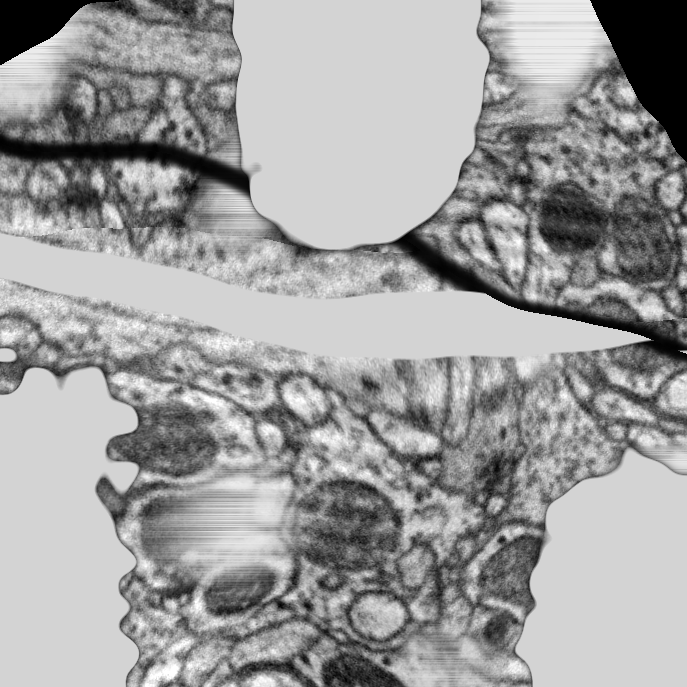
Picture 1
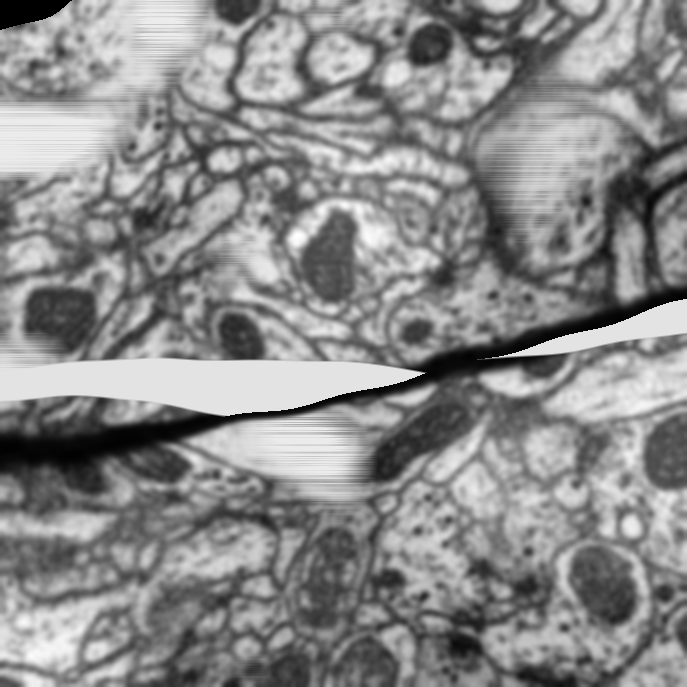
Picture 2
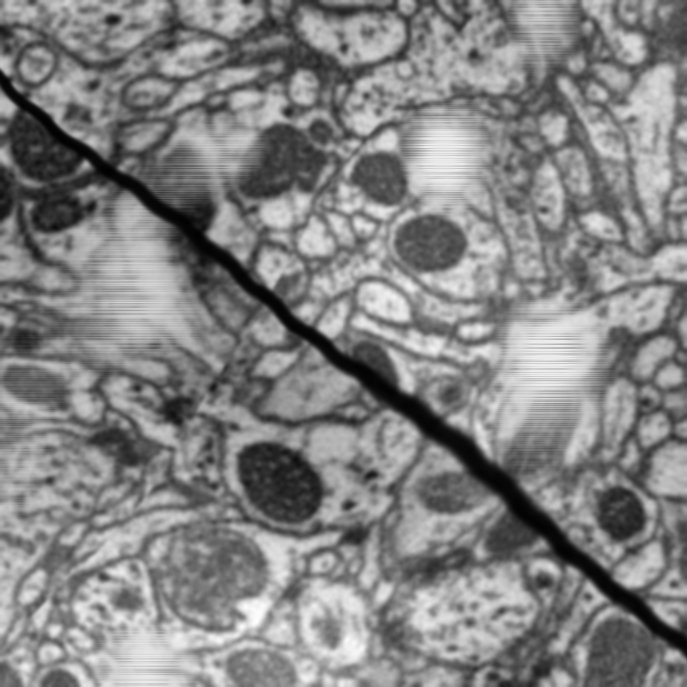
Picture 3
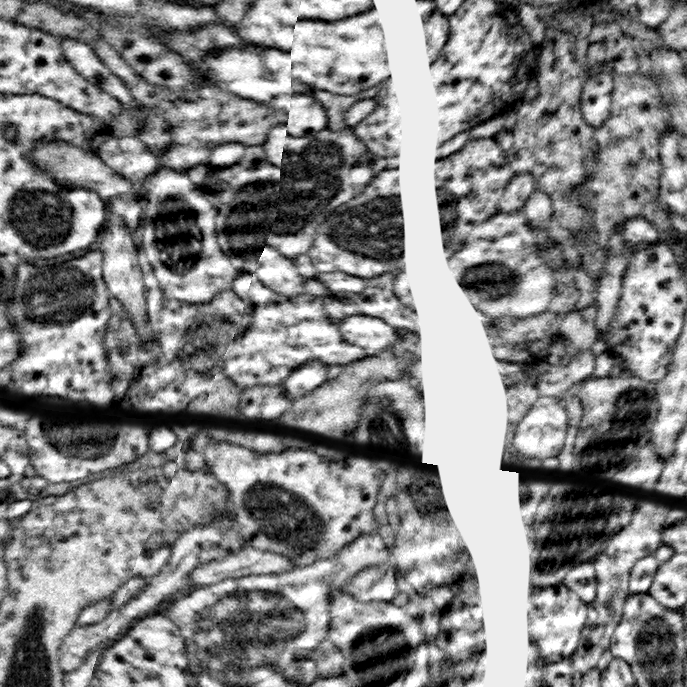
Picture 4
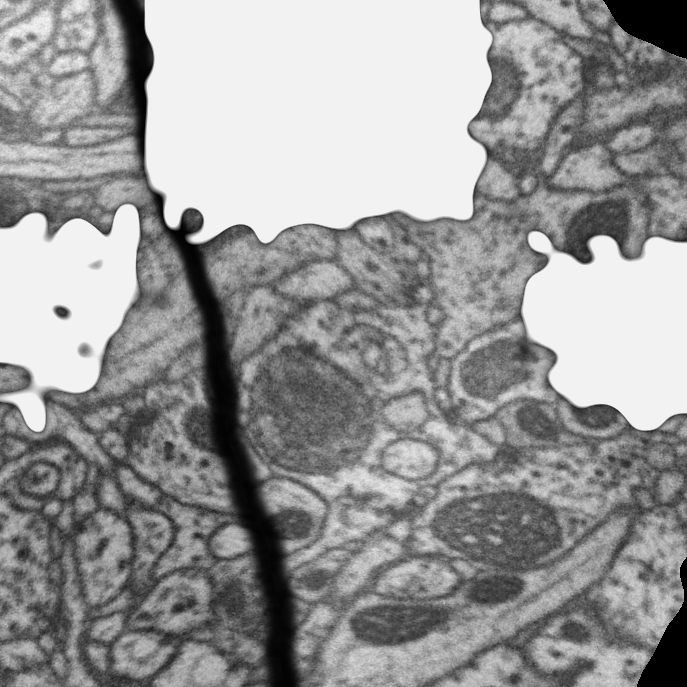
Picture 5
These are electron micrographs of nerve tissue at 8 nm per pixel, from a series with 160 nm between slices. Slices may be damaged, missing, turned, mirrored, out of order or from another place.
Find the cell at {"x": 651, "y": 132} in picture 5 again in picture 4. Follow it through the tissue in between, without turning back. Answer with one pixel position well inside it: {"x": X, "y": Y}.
{"x": 83, "y": 641}

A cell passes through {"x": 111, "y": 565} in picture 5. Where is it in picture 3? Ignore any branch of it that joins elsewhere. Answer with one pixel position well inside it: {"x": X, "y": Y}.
{"x": 465, "y": 47}

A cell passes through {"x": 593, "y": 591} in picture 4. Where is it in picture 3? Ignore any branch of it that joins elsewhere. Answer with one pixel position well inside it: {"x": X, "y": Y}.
{"x": 546, "y": 576}

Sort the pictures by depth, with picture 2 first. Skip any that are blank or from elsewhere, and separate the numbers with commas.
2, 3, 4, 1, 5

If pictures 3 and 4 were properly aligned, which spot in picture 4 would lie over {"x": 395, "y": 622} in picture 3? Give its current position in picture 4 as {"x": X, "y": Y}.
{"x": 443, "y": 649}

